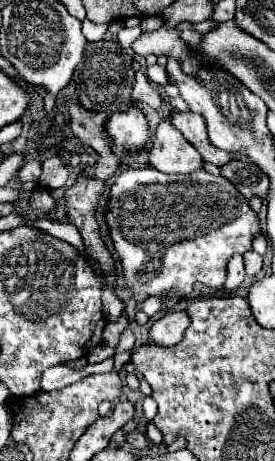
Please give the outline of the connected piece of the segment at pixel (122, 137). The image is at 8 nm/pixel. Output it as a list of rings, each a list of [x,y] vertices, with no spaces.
[[[132,108],[130,112],[112,114],[106,122],[106,130],[114,140],[114,152],[122,158],[128,150],[142,148],[148,140],[148,126],[142,110]]]

